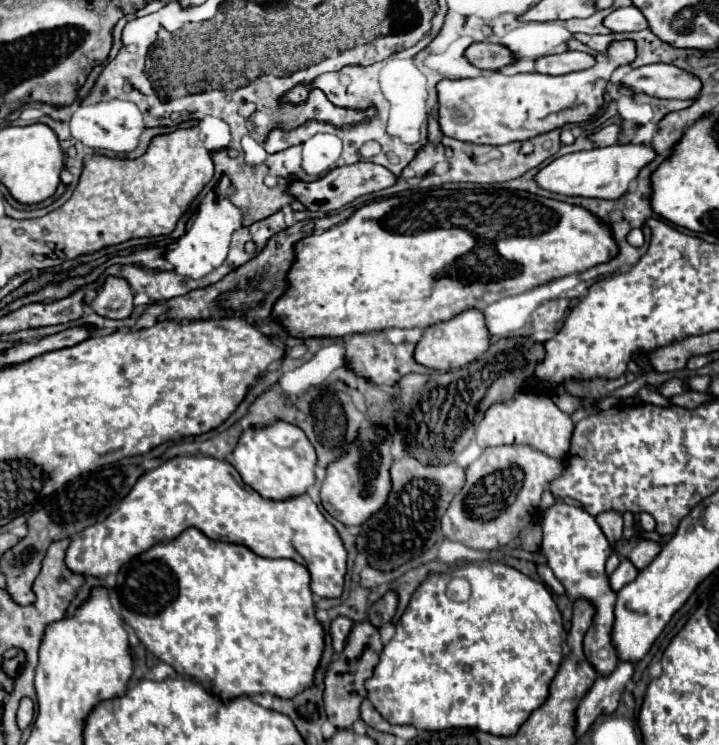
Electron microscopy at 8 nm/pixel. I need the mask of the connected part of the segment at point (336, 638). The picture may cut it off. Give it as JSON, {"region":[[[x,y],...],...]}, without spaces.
{"region":[[[335,617],[331,623],[331,637],[333,637],[333,649],[341,651],[345,647],[345,639],[353,627],[353,621],[349,617]]]}

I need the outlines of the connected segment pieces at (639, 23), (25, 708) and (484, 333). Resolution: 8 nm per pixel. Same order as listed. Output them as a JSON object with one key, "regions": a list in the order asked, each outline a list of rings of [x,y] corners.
{"regions":[[[[621,7],[621,9],[611,11],[603,19],[603,25],[609,27],[611,31],[641,31],[649,27],[647,19],[637,7]]],[[[23,697],[21,705],[19,705],[19,711],[17,711],[17,721],[19,721],[21,729],[25,729],[33,722],[34,712],[35,706],[33,701],[29,697]]],[[[465,309],[459,315],[455,315],[449,321],[435,323],[423,331],[423,339],[417,343],[415,349],[415,359],[417,363],[429,367],[429,369],[457,369],[457,367],[467,367],[471,361],[479,359],[487,349],[491,347],[491,333],[485,323],[485,313],[481,309]]]]}

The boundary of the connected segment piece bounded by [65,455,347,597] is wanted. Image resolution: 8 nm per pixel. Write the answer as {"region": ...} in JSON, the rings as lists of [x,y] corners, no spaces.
{"region":[[[179,455],[143,473],[115,513],[71,539],[65,563],[83,575],[105,577],[151,545],[175,539],[187,527],[197,527],[209,539],[247,545],[261,557],[293,559],[305,565],[311,573],[311,591],[319,597],[343,593],[347,549],[315,501],[307,493],[285,501],[265,499],[243,483],[231,463],[207,455]]]}

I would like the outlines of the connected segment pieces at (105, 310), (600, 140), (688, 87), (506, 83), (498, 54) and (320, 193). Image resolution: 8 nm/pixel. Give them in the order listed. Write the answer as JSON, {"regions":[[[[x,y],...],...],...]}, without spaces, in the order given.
{"regions":[[[[107,277],[89,307],[109,319],[125,319],[133,313],[133,289],[123,277]]],[[[611,123],[603,129],[599,129],[597,133],[591,133],[589,139],[597,145],[597,147],[607,147],[607,145],[613,145],[619,137],[619,125],[617,123]]],[[[665,63],[631,69],[621,83],[657,99],[695,99],[701,91],[701,81],[695,75]]],[[[631,39],[613,41],[607,47],[607,53],[589,69],[567,73],[567,75],[541,75],[541,73],[519,73],[519,75],[501,75],[501,73],[485,73],[475,79],[443,79],[437,83],[437,99],[439,99],[439,129],[443,135],[453,137],[465,143],[477,145],[505,145],[513,141],[527,141],[543,131],[551,131],[565,123],[579,123],[587,117],[597,115],[603,105],[603,91],[609,83],[611,73],[619,65],[629,65],[635,59],[635,43]]],[[[471,43],[465,49],[465,59],[483,71],[495,71],[513,61],[511,51],[497,43]]],[[[359,161],[359,163],[353,163],[353,165],[335,167],[329,173],[325,173],[321,179],[315,179],[315,181],[309,181],[309,183],[301,181],[301,179],[293,179],[287,185],[287,193],[291,197],[295,197],[297,201],[301,201],[309,211],[327,213],[327,211],[335,211],[335,209],[345,207],[347,203],[351,203],[353,199],[357,199],[361,195],[375,193],[375,191],[381,191],[385,187],[391,187],[395,183],[395,179],[397,177],[391,171],[387,171],[385,167],[375,165],[375,163],[367,163],[367,161]]]]}

